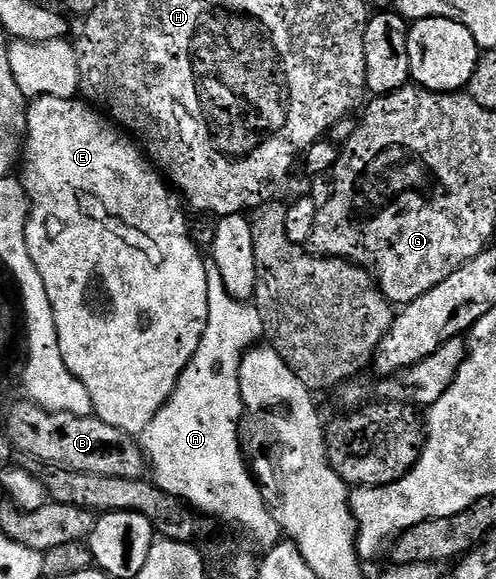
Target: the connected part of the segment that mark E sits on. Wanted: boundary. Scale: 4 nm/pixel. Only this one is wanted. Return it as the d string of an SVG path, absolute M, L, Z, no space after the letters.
M57 96L34 99L27 108L27 137L21 162L24 165L21 181L29 203L27 247L37 272L41 272L41 280L45 280L49 304L53 304L53 320L57 324L57 340L61 344L61 356L65 356L65 368L69 368L69 372L73 372L73 376L85 384L94 417L100 418L105 424L113 424L113 428L121 428L121 432L139 436L175 391L181 372L185 372L201 344L209 320L209 284L205 258L191 239L188 211L179 207L180 199L161 177L160 171L148 161L142 149L96 107L83 100Z

